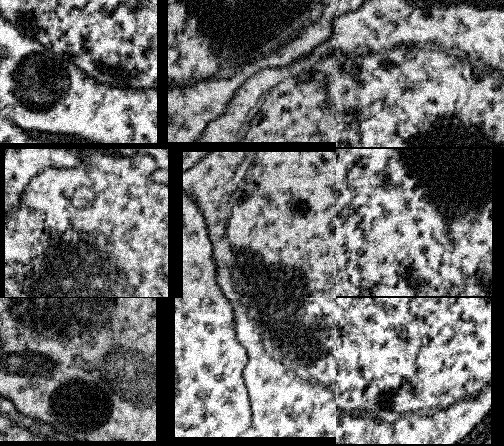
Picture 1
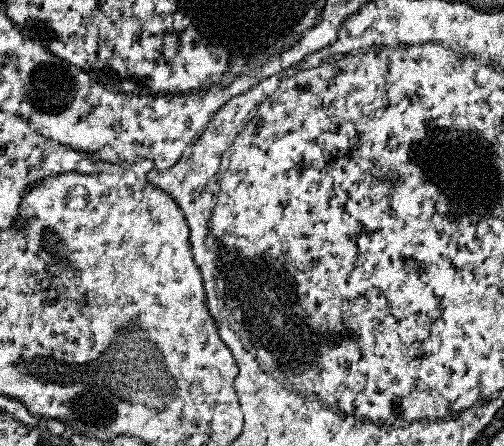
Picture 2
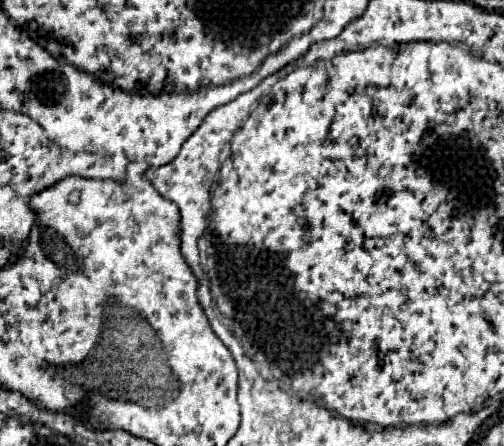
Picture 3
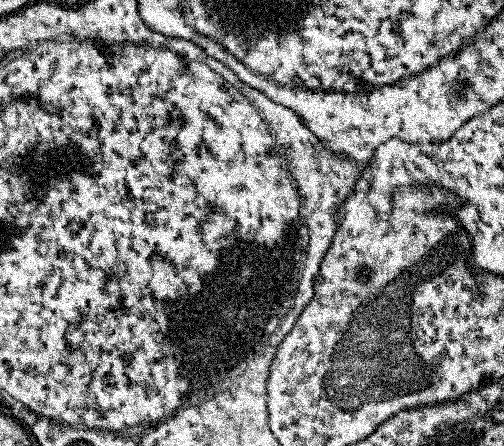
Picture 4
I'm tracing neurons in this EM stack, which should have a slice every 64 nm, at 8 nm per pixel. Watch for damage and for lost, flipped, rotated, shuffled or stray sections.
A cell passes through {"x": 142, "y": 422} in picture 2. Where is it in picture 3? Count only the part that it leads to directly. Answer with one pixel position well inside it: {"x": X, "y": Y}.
{"x": 165, "y": 378}

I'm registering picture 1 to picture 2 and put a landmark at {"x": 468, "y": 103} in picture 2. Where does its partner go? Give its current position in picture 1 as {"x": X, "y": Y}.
{"x": 467, "y": 100}

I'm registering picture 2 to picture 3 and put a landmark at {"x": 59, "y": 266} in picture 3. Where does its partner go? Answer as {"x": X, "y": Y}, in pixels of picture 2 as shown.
{"x": 59, "y": 266}

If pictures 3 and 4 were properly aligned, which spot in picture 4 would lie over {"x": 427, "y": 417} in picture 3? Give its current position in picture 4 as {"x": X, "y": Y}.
{"x": 76, "y": 417}

